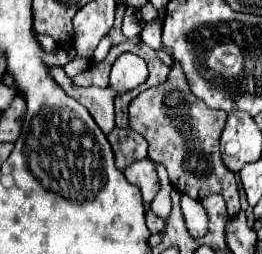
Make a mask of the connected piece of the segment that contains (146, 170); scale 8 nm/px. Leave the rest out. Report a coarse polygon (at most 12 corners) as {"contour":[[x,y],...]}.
{"contour":[[150,158],[128,166],[124,176],[150,204],[160,190]]}

